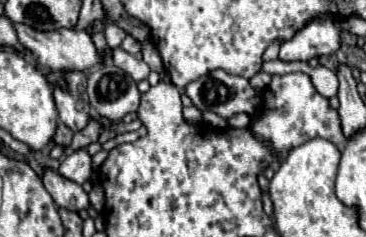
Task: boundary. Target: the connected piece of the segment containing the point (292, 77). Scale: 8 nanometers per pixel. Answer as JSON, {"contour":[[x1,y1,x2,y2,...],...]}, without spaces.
{"contour":[[306,73,272,75,272,81,264,91,262,113,252,117,250,129,256,137,270,141,270,145,278,153,288,153,290,149,294,149,310,139,316,139,316,137,328,139,338,147,346,143,346,137,342,135,342,129,340,129,338,113,334,109,330,109,328,99,322,97,314,89,310,77]]}

